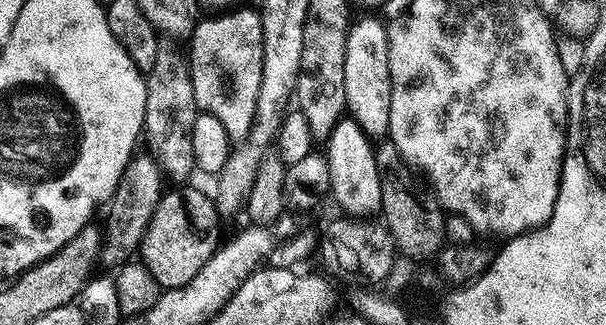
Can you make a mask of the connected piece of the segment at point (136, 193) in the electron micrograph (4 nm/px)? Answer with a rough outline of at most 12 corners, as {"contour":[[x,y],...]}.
{"contour":[[135,153],[108,203],[100,255],[141,247],[164,193],[153,154]]}

